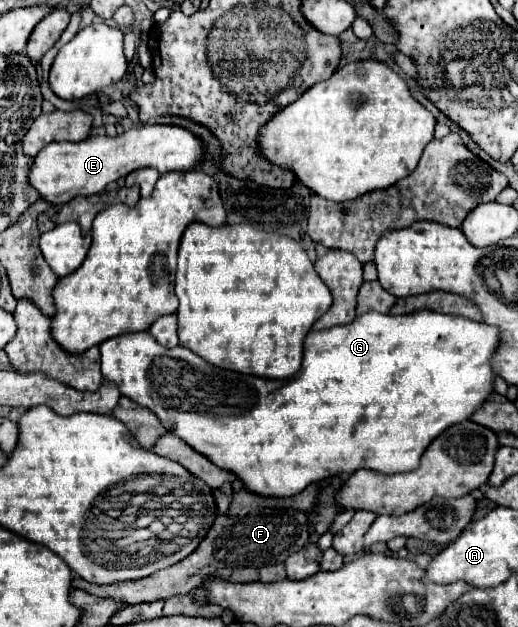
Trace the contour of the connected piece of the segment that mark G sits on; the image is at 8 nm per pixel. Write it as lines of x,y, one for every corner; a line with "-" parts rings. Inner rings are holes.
417,311
415,315
387,315
387,313
365,313
357,317
349,325
331,327
325,331
309,331
305,337
305,355
303,365
299,373
295,373
289,379
273,381
273,379
259,379
253,375
241,375
231,373
225,369
219,369
211,363
205,363
199,355
189,351
183,345
177,347
163,347
155,339
151,339
149,331
137,331
137,333
123,333
117,337
111,337
99,345
101,351
101,373
105,379
111,379
121,391
121,395
133,399
135,403
149,407
155,415
159,415
161,423
167,431
179,435
185,443
189,443
195,451
203,453
207,459
213,459
217,467
233,471
249,491
267,495
267,497
291,497
301,493
307,485
333,477
333,475
351,475
357,469
375,469
381,473
403,473
413,471
419,467
419,459
425,451
425,447
431,445
433,439
437,439
447,427
461,423
463,419
471,419
471,415
483,407
487,395
493,391
495,371
491,367
491,359
495,357
495,351
499,349
499,327
487,325
473,319
463,319
463,315
443,315
437,311

